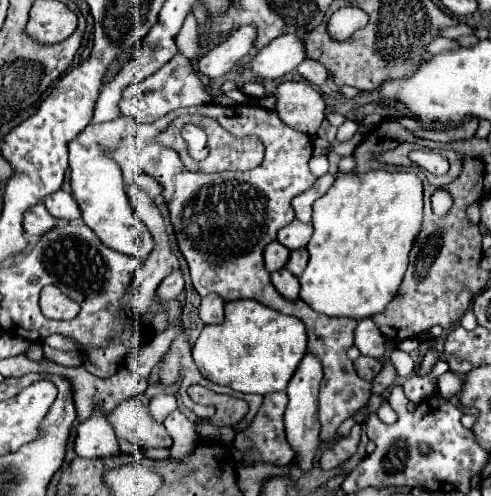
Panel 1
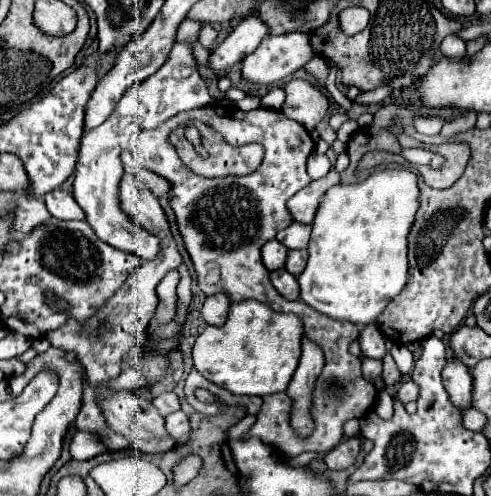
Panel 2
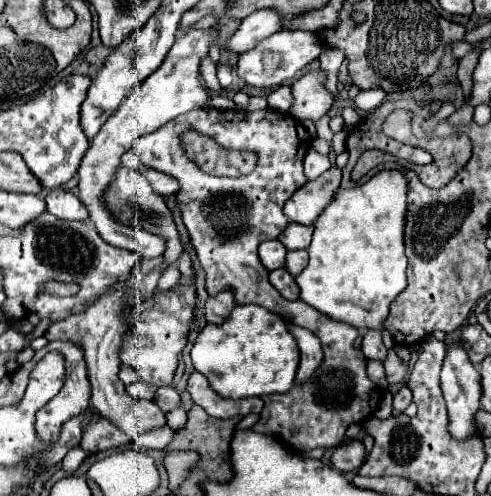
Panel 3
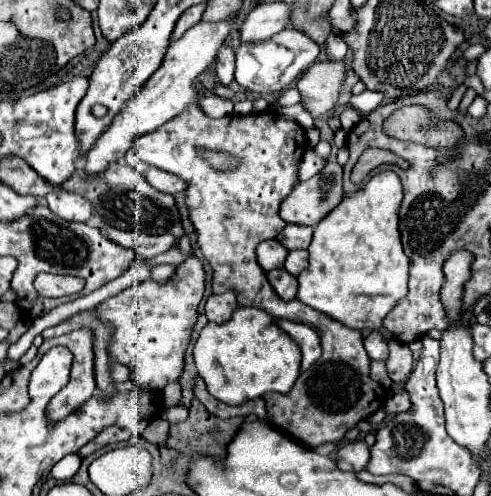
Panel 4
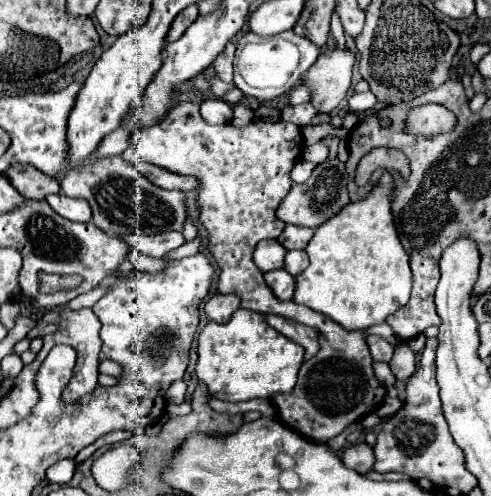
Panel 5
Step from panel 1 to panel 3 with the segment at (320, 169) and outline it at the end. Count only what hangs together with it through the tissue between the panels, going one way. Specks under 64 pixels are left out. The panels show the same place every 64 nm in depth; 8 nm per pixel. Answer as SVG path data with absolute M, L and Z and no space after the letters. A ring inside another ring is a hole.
M316 150L308 152L308 156L304 158L304 174L308 176L308 180L318 178L318 176L324 174L328 168L330 168L330 160L328 160L328 156L318 154Z

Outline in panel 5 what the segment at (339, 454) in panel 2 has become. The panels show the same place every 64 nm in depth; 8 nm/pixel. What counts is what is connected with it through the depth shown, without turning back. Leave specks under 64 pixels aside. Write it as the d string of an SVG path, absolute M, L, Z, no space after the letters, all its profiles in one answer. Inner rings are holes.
M366 442L346 446L342 450L340 458L342 458L342 464L346 468L352 468L352 470L356 470L360 474L366 474L368 470L372 470L372 464L374 464L374 452Z

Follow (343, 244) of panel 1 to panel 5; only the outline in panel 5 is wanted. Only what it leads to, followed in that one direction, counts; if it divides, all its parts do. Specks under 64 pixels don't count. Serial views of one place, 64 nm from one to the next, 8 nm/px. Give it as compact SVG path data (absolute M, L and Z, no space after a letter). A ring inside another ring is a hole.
M384 172L378 184L360 200L348 202L336 216L328 222L320 224L314 232L314 238L306 246L310 256L310 266L296 276L296 294L294 302L304 304L320 314L342 324L346 330L366 330L367 326L374 326L384 322L392 312L408 302L410 288L412 288L412 274L408 266L408 254L404 252L392 216L392 202L394 202L396 184L394 178Z

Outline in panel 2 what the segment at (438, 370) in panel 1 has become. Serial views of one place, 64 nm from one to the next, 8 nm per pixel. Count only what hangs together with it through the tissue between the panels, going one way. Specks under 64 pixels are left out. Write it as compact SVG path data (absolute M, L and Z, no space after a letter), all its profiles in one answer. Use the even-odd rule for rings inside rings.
M412 380L404 382L404 384L400 386L400 390L398 390L398 396L400 396L400 400L402 400L402 402L418 400L418 386L416 386Z

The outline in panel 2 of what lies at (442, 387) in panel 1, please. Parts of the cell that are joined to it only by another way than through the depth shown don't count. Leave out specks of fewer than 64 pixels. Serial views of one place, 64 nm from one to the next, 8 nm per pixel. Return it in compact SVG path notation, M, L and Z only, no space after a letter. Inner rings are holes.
M454 358L448 360L448 364L442 370L442 384L444 384L444 390L448 392L452 404L456 404L456 408L464 410L470 406L470 392L472 392L470 370L464 368L462 364L458 364L458 360L454 360Z

